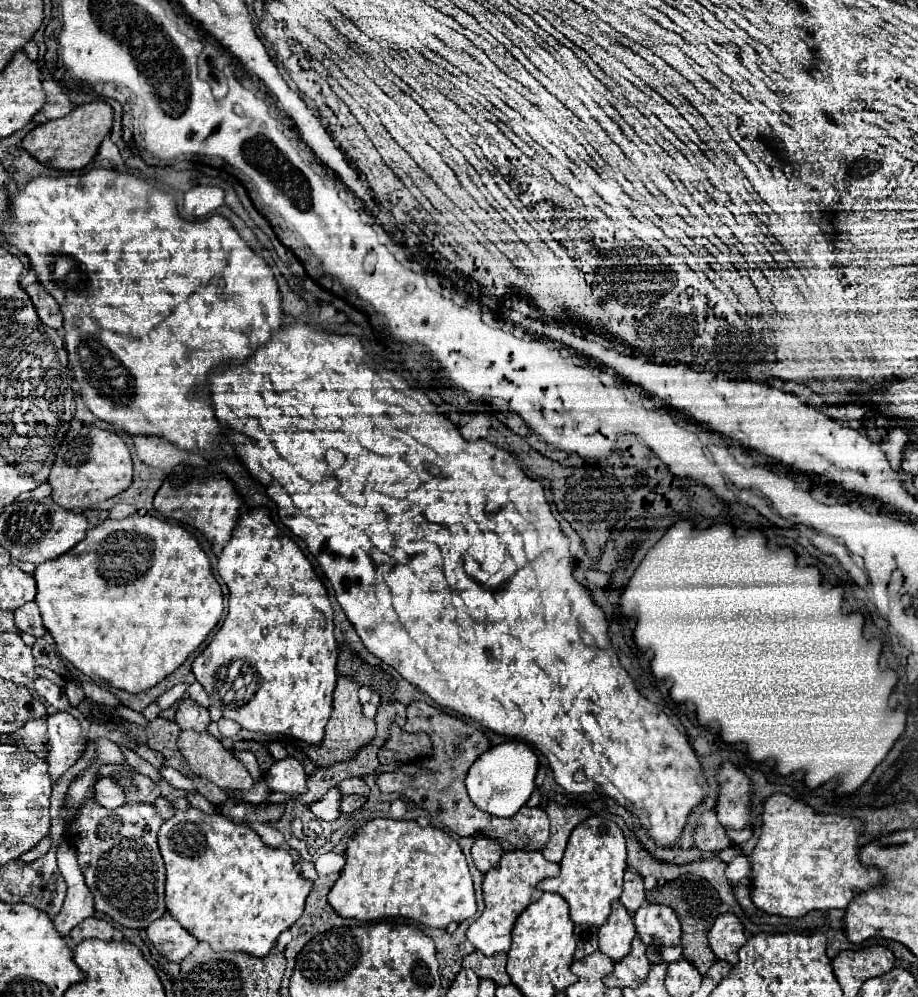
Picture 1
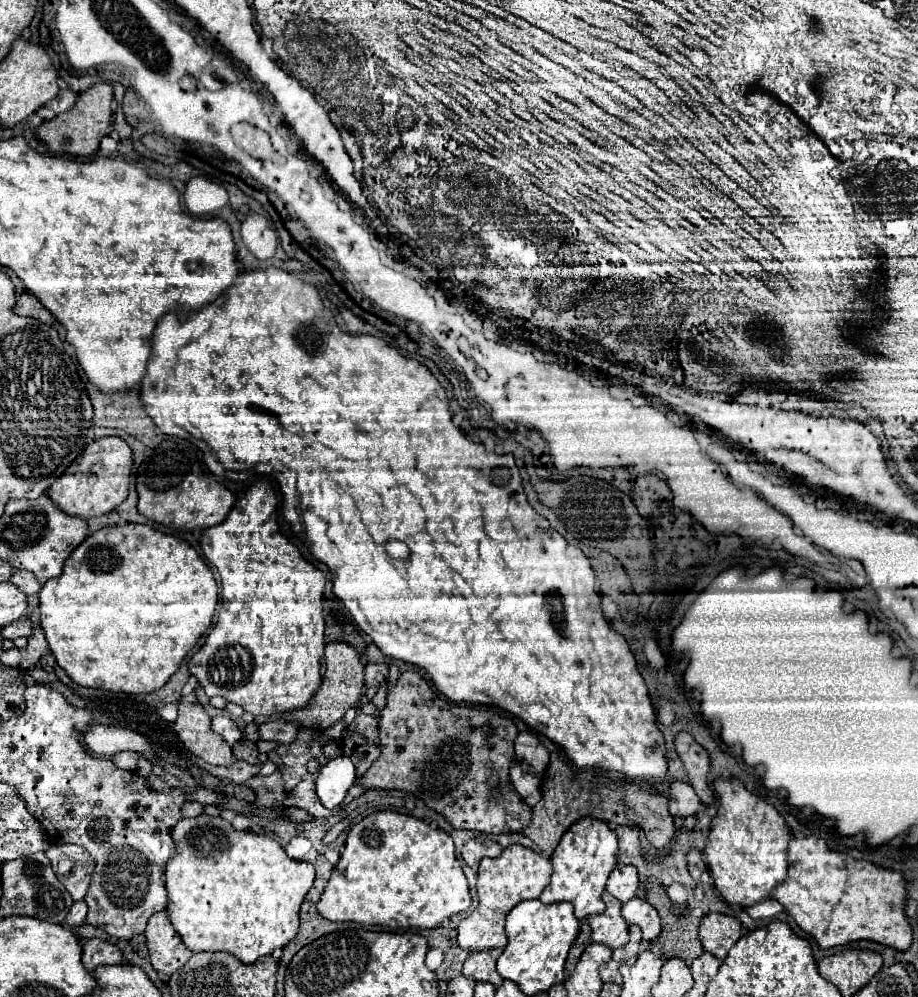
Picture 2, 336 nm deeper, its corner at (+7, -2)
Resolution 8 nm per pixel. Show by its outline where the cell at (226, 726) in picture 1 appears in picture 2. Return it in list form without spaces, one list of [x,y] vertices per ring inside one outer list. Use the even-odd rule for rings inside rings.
[[[269,720],[263,726],[259,726],[261,740],[275,740],[281,744],[291,744],[299,732],[299,726],[295,722],[287,720]]]

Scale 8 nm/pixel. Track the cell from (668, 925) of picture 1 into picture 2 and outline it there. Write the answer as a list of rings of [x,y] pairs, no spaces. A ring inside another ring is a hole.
[[[631,898],[629,902],[625,902],[621,906],[621,916],[629,922],[629,924],[639,924],[643,930],[643,940],[651,942],[659,936],[661,932],[661,920],[657,910],[647,904],[641,898]]]

